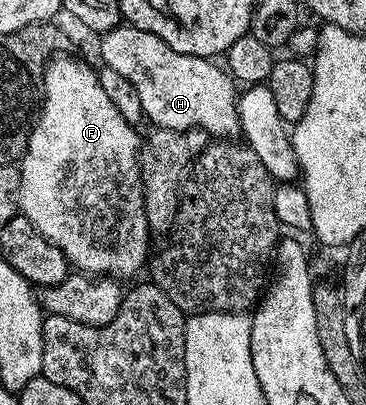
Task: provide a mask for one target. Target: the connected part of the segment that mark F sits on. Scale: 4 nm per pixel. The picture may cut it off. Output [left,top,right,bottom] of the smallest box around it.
[18,55,150,279]

